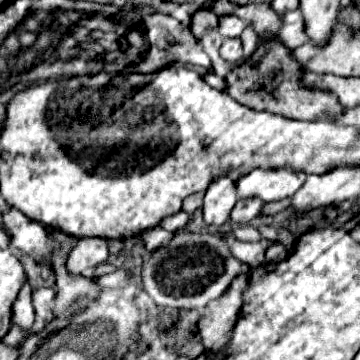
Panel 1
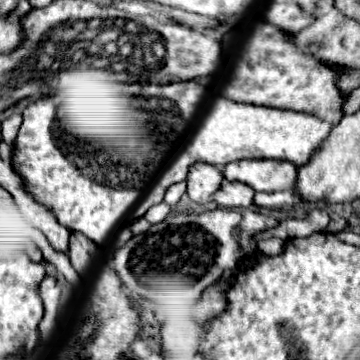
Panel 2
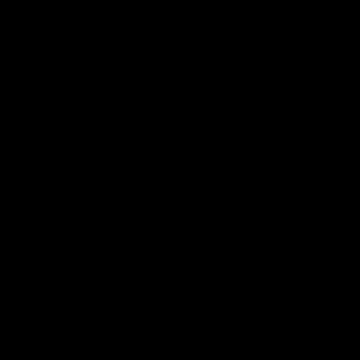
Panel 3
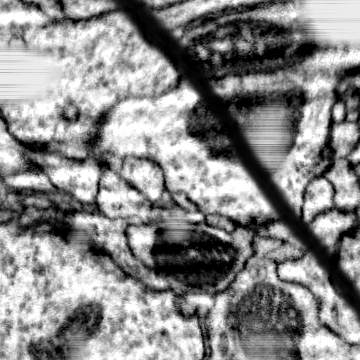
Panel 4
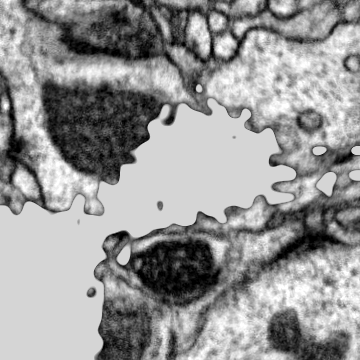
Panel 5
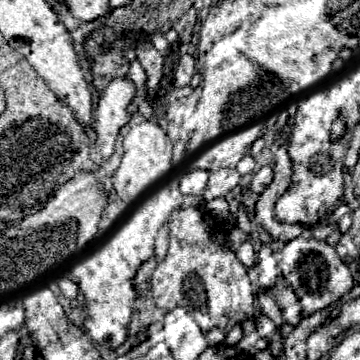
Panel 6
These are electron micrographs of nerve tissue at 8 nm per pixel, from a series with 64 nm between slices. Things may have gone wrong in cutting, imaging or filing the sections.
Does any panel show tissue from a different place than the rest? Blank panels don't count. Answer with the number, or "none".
6

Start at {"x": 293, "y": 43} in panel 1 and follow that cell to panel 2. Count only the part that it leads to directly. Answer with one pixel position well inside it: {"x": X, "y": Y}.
{"x": 289, "y": 17}

